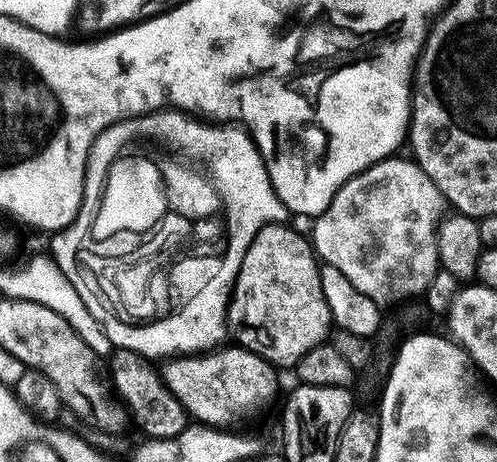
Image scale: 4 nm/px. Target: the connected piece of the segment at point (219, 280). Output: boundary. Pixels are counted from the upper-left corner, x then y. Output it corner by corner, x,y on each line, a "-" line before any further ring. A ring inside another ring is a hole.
161,108
152,111
151,114
140,114
136,118
122,120
103,130
92,141
92,151
88,154
88,167
84,170
84,195
80,201
80,207
76,218
68,225
68,228
59,231
53,237
56,239
52,242
50,257
66,276
66,280
70,280
70,284
80,288
78,292
82,292
82,299
87,299
86,308
90,308
90,316
94,316
94,320
98,320
102,332
112,341
113,347
132,350
148,360
153,360
152,358
168,360
173,356
196,356
201,352
208,352
219,347
225,341
223,338
226,338
228,300
232,293
232,287
236,285
236,277
240,271
242,260
246,256
246,248
250,248
254,236
263,226
267,226
269,222
284,224
289,221
288,218
290,218
290,211
285,208
282,200
276,194
268,170
264,167
264,157
257,152
256,144
252,141
252,136
247,129
236,124
217,124
212,120
201,120
199,117
189,116
175,108
-
148,130
152,130
154,134
160,134
160,136
171,136
174,140
180,140
184,137
187,139
189,134
190,140
200,140
198,144
191,141
187,143
187,151
182,156
183,165
191,168
193,172
198,172
198,166
200,166
200,174
205,174
208,178
214,176
214,178
209,179
216,182
214,188
218,188
220,194
214,196
214,192
210,192
210,198
206,200
208,212
198,214
198,216
185,216
180,225
174,228
174,236
172,236
172,230
167,232
165,229
162,232
158,232
158,229
154,230
154,234
158,234
156,238
168,238
168,242
162,244
165,248
171,250
180,248
180,250
188,250
188,252
194,252
194,250
210,250
212,252
212,256
208,258
208,262
204,266
206,290
202,294
198,294
184,310
172,308
170,312
166,312
166,316
160,318
160,324
154,324
152,328
132,330
132,328
124,328
122,324
110,320
110,316
104,310
98,309
98,302
94,300
94,296
90,292
86,292
86,288
80,284
80,278
76,276
74,252
76,252
76,246
80,246
82,236
86,232
86,226
92,218
92,210
96,204
96,192
98,192
98,186
102,180
101,174
104,174
106,160
114,156
114,152
118,150
118,144
122,144
128,136
-
238,152
242,156
242,162
240,162
242,170
240,172
246,176
236,174
238,182
244,182
244,184
238,184
238,206
230,212
230,204
226,200
224,186
222,186
224,174
220,174
220,162
218,162
222,158
218,158
218,156
224,156
224,154
238,156

